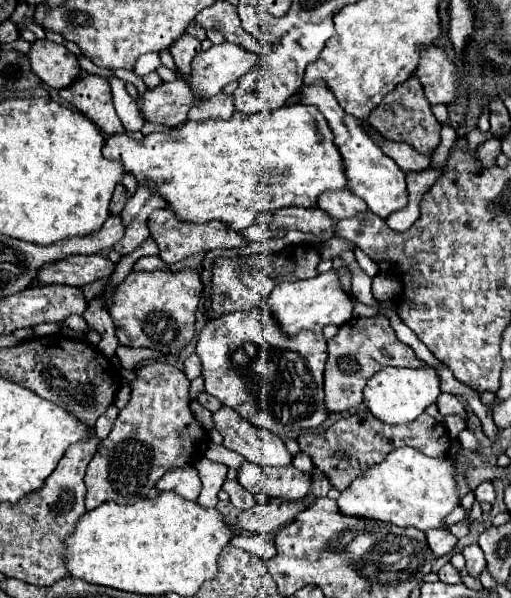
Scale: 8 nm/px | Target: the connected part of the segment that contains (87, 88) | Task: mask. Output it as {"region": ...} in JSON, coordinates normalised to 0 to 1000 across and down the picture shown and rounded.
{"region":[[[160,119],[153,135],[117,152],[117,162],[160,186],[200,222],[227,226],[247,219],[223,186],[215,142],[204,129]]]}

